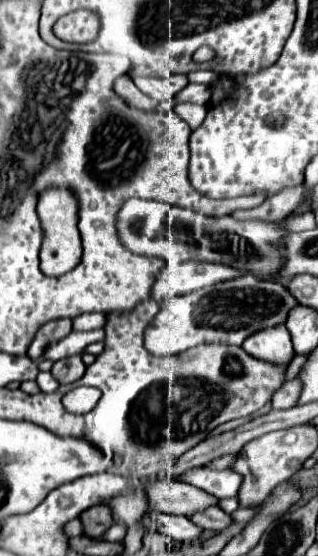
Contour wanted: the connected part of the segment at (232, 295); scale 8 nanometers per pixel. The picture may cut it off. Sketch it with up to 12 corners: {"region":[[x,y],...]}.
{"region":[[241,275],[167,297],[145,329],[153,355],[241,347],[299,303]]}

